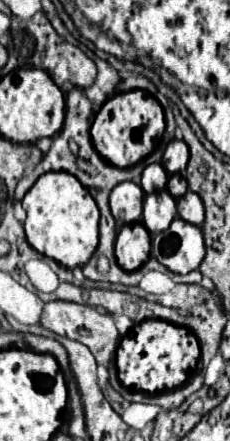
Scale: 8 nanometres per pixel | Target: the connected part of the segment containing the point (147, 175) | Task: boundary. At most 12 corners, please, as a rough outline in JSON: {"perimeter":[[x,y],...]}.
{"perimeter":[[161,163],[147,165],[141,175],[141,189],[149,195],[163,191],[167,171]]}

